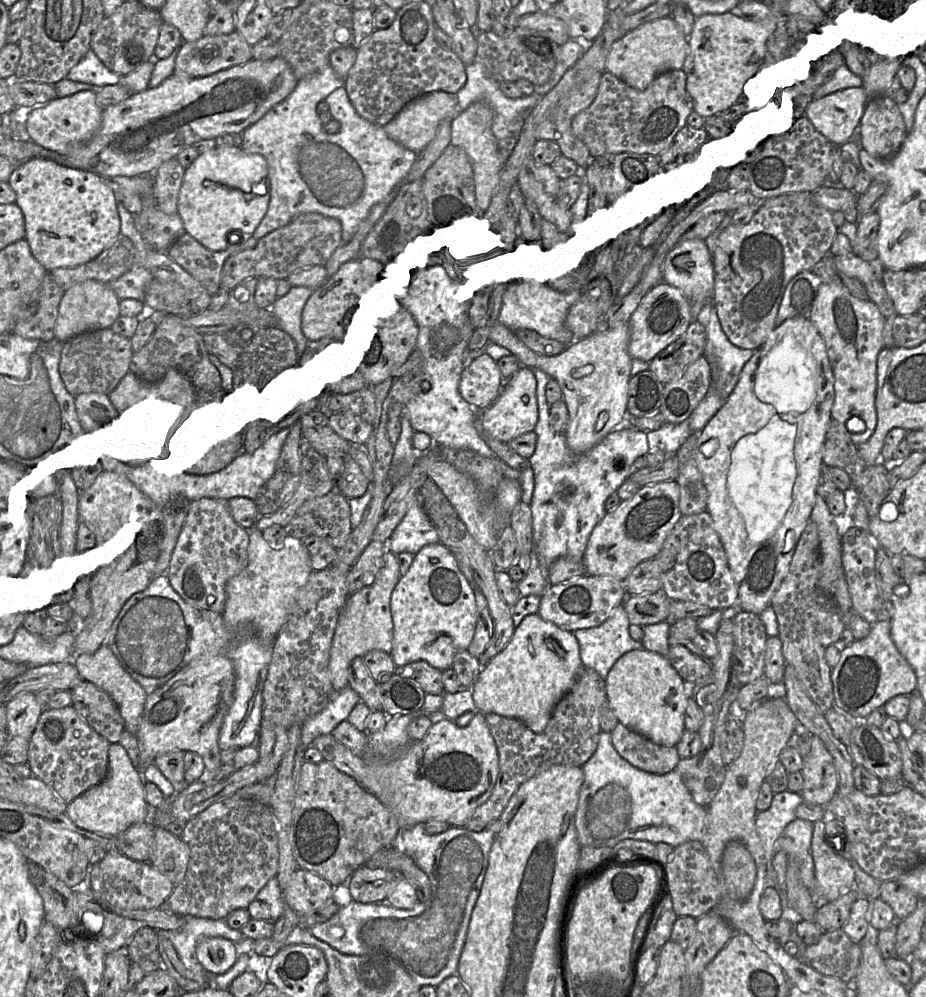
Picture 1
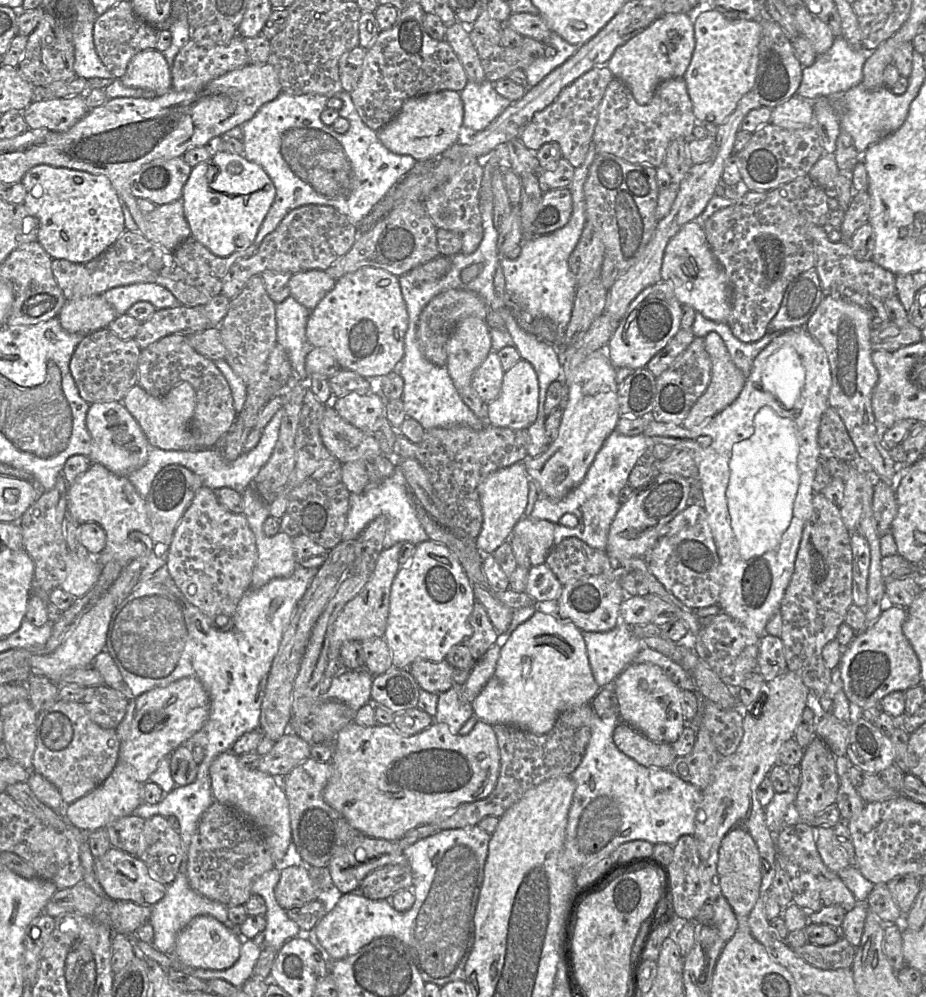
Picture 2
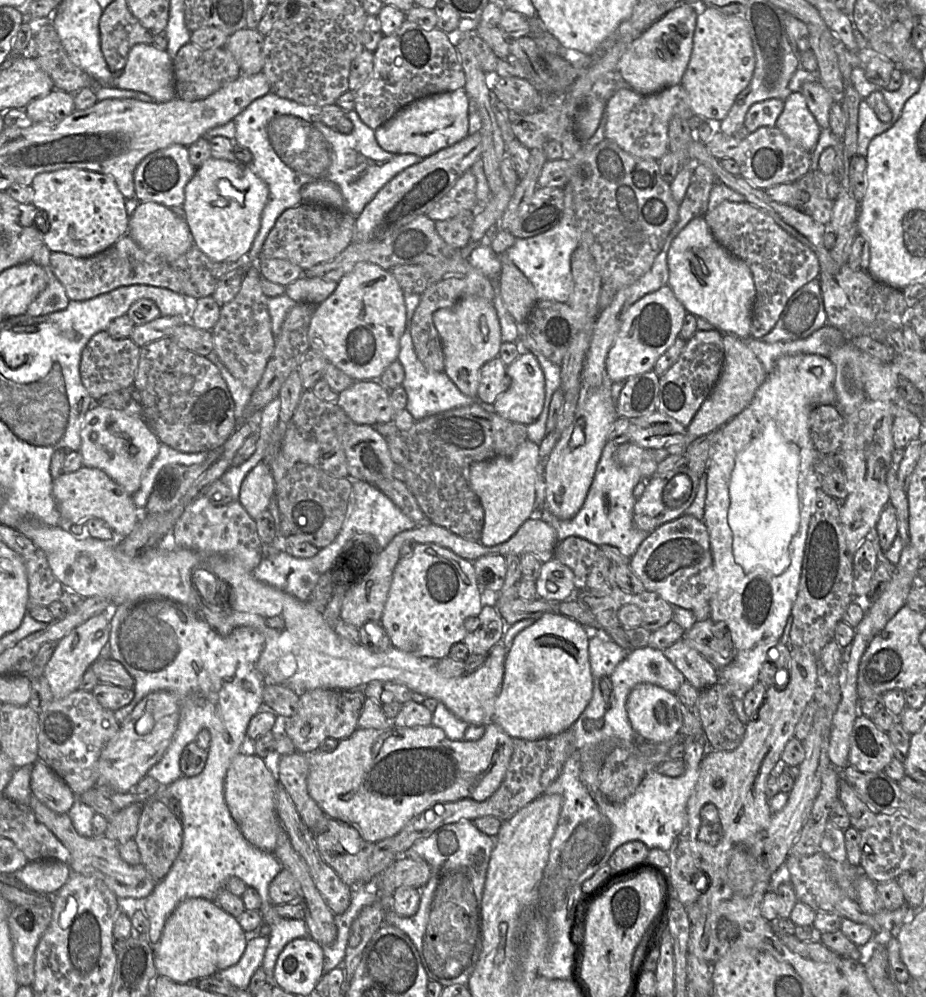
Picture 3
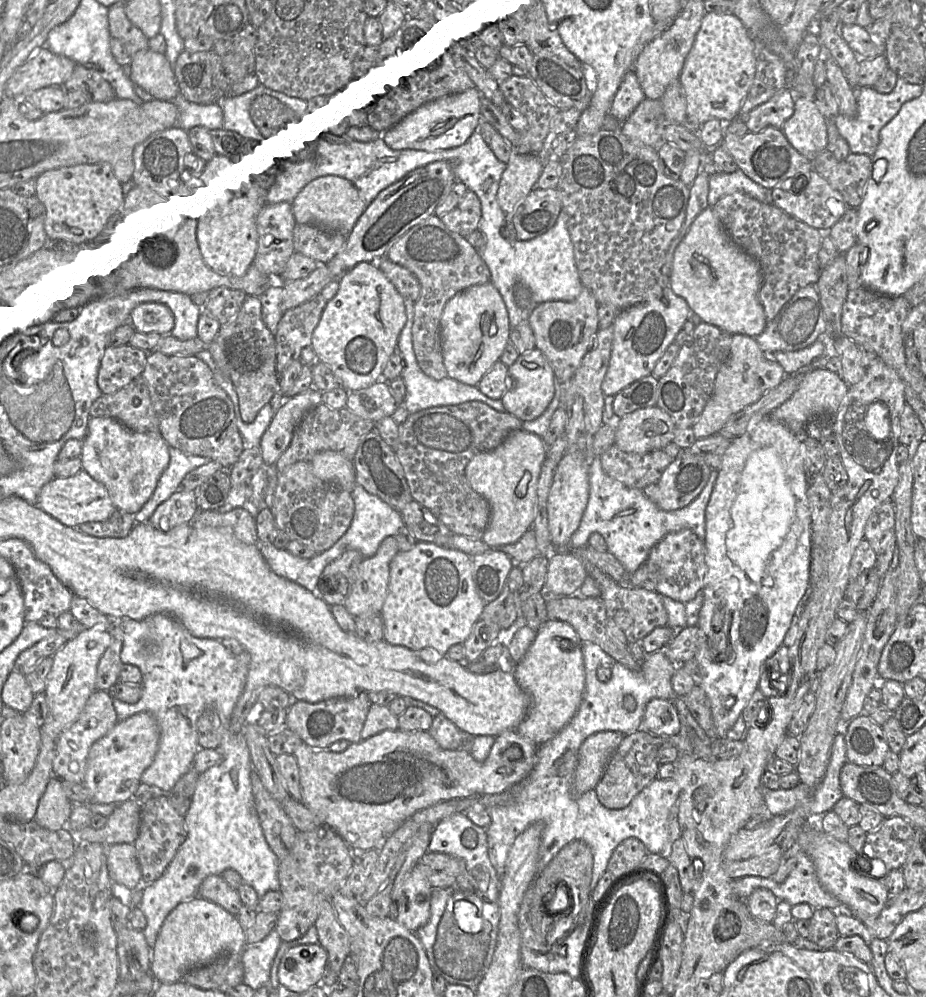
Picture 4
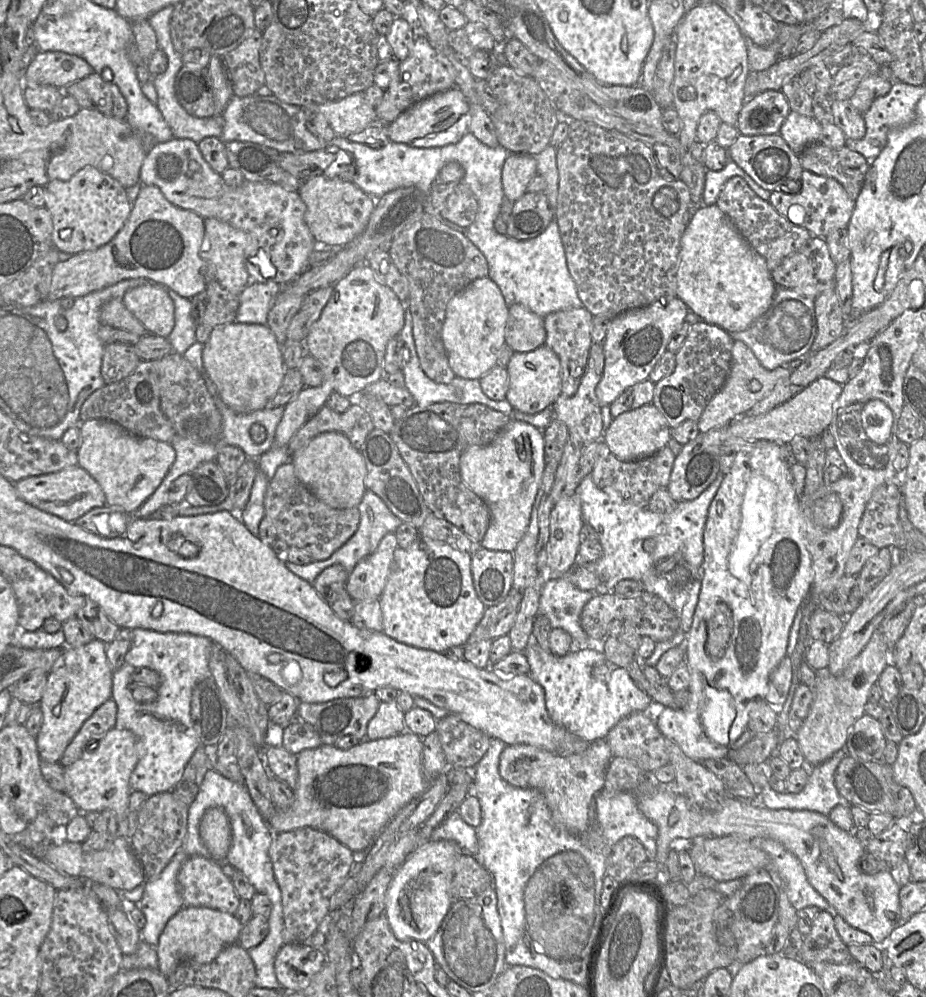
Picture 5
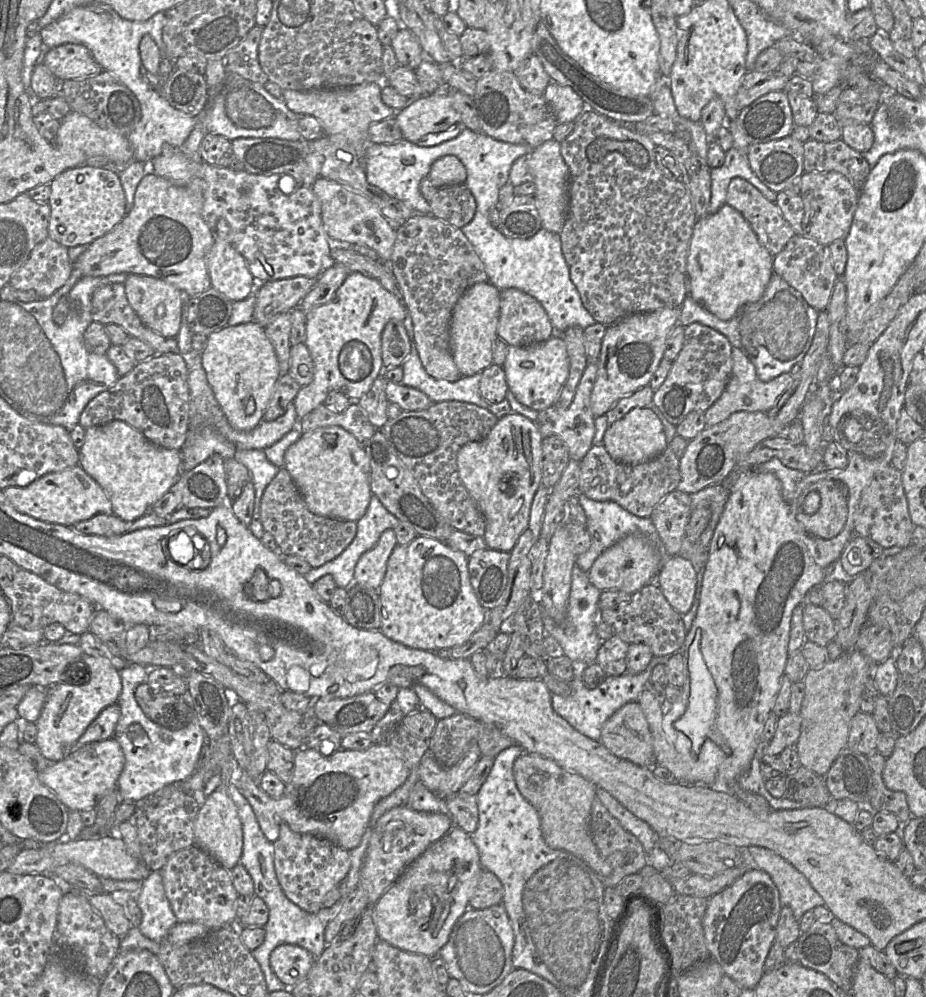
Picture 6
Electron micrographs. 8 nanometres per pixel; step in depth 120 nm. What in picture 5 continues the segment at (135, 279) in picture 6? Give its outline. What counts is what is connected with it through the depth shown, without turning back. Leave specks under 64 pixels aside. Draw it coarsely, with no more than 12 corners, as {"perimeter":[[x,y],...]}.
{"perimeter":[[163,285],[126,291],[123,303],[148,333],[167,338],[174,303]]}

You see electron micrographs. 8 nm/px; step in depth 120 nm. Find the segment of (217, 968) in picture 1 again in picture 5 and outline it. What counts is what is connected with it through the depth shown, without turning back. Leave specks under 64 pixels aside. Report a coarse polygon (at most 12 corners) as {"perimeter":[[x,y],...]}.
{"perimeter":[[183,907],[155,947],[168,976],[183,961],[211,962],[239,942],[233,914]]}

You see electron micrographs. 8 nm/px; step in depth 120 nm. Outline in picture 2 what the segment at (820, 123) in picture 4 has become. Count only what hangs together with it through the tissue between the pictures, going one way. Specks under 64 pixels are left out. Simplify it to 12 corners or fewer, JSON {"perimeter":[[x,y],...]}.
{"perimeter":[[792,96],[772,110],[771,123],[813,126],[813,101]]}

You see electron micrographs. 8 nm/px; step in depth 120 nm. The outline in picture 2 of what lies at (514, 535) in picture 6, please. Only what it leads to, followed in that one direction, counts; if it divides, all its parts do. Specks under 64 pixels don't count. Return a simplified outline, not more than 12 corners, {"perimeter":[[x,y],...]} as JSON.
{"perimeter":[[524,463],[479,485],[483,523],[475,545],[492,555],[524,517]]}

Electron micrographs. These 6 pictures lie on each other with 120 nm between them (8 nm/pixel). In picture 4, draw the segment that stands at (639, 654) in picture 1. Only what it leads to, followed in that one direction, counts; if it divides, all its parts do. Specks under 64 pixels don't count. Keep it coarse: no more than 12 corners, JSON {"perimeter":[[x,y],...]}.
{"perimeter":[[652,699],[642,728],[657,736],[681,731],[670,700]]}

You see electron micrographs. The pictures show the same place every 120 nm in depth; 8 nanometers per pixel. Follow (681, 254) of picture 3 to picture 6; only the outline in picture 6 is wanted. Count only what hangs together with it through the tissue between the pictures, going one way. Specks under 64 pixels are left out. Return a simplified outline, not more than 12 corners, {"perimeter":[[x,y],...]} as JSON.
{"perimeter":[[726,203],[696,221],[689,296],[728,321],[763,296],[773,256]]}

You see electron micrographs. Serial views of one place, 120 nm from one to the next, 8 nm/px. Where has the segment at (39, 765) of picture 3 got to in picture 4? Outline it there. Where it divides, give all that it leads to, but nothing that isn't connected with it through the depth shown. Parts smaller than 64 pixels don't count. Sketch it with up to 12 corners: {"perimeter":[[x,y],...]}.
{"perimeter":[[52,776],[34,821],[47,830],[66,828],[72,802]]}

